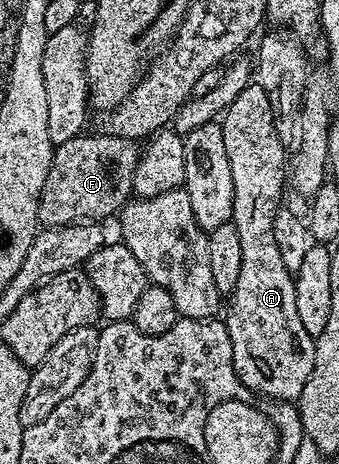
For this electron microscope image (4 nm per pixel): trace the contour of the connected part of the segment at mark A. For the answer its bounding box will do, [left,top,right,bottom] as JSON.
[221,84,316,402]

